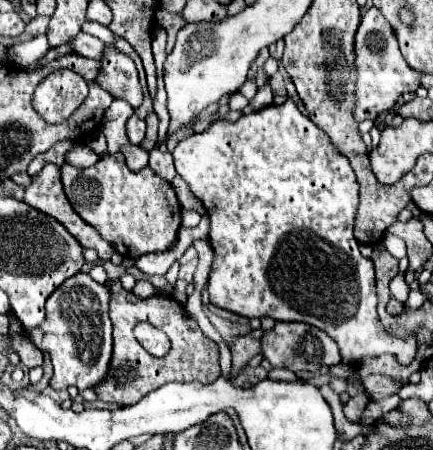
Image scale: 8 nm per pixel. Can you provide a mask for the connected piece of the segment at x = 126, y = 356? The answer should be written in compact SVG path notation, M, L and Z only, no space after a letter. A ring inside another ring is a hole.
M109 281L111 301L109 301L109 317L113 321L113 355L107 371L107 377L93 387L99 401L103 403L117 403L121 407L135 405L141 401L147 393L163 387L169 381L201 381L201 383L213 383L219 377L219 349L217 345L207 339L197 323L187 315L187 311L169 295L161 297L149 297L149 299L137 299L131 291L125 291L119 281ZM146 321L161 329L171 339L171 351L165 357L153 357L149 355L139 341L135 341L133 333L137 323Z

